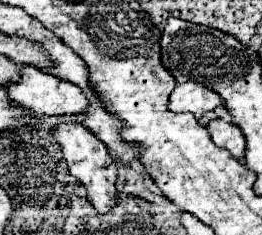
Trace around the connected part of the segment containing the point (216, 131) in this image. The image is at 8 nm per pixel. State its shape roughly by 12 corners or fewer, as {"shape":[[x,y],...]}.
{"shape":[[212,119],[212,141],[228,149],[238,161],[244,157],[242,131],[226,121]]}

